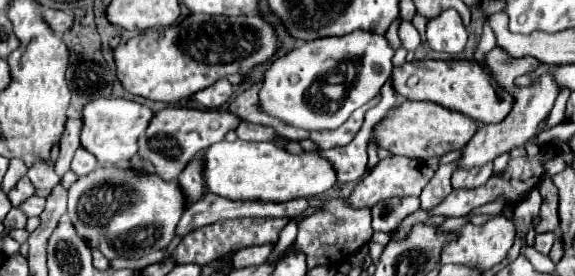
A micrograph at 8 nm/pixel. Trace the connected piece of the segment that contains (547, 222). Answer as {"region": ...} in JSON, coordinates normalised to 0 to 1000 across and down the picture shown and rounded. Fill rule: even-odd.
{"region":[[[948,641],[937,678],[944,707],[944,743],[941,743],[941,808],[930,822],[934,844],[951,844],[951,837],[969,837],[972,822],[972,786],[969,786],[969,678],[958,670],[958,649]]]}

